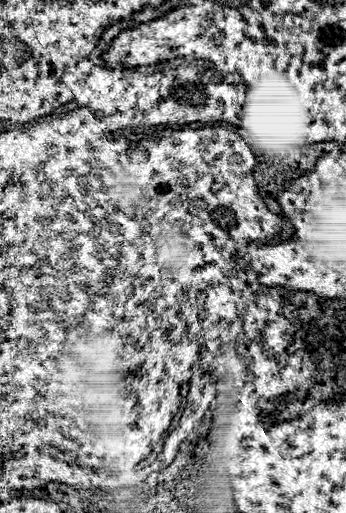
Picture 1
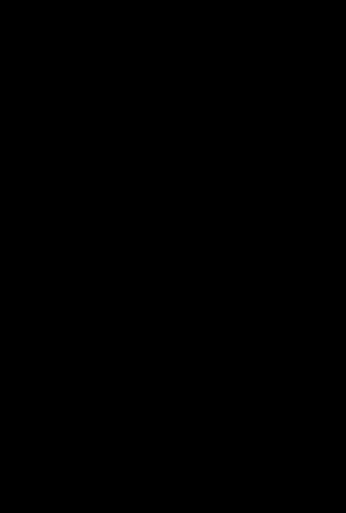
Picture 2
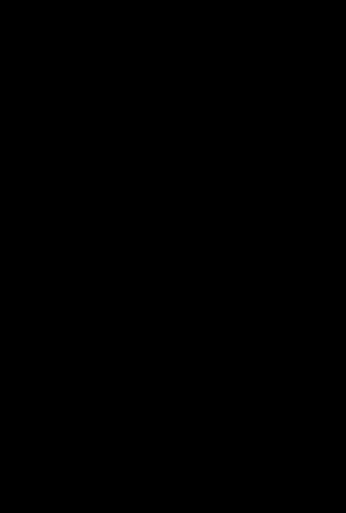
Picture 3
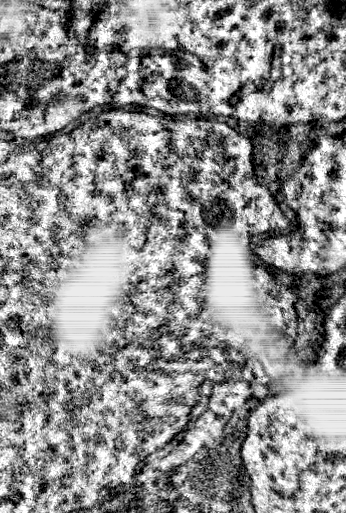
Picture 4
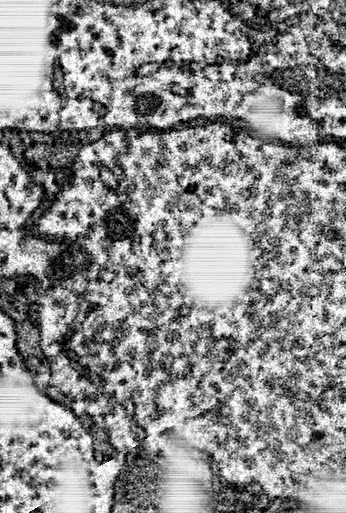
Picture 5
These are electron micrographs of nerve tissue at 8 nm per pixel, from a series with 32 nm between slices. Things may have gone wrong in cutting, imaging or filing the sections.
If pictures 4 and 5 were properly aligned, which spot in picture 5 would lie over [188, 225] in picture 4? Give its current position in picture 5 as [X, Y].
[148, 236]

